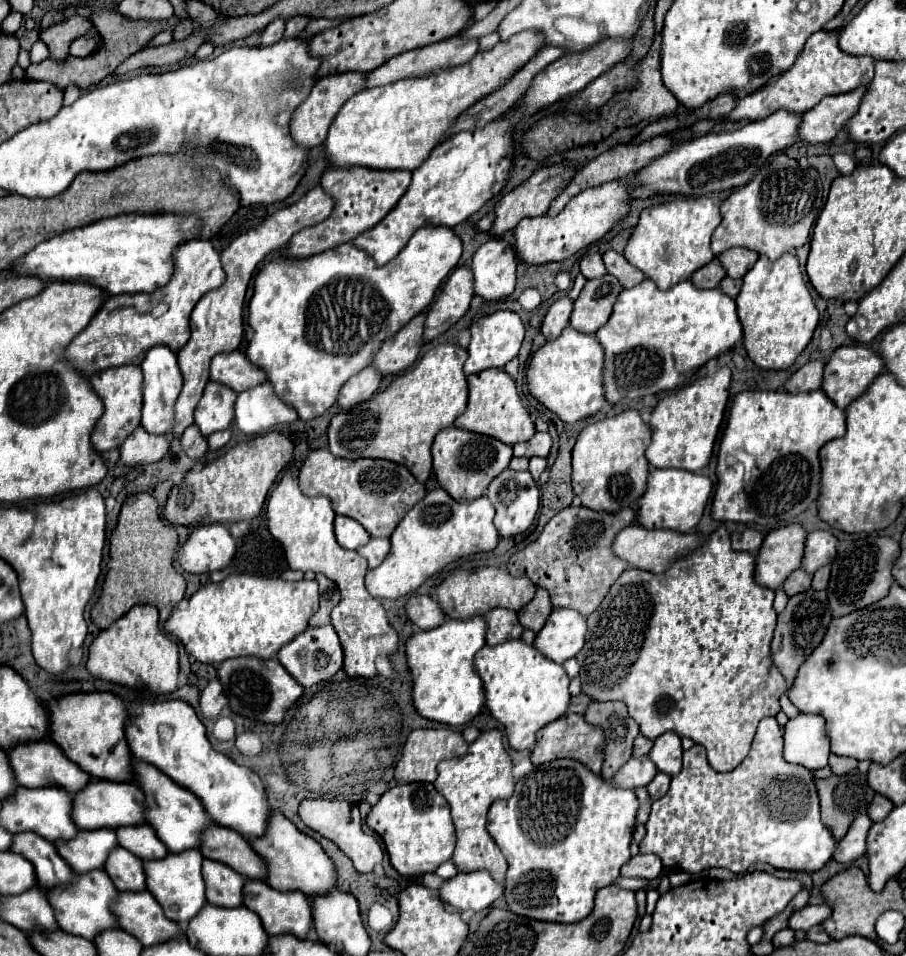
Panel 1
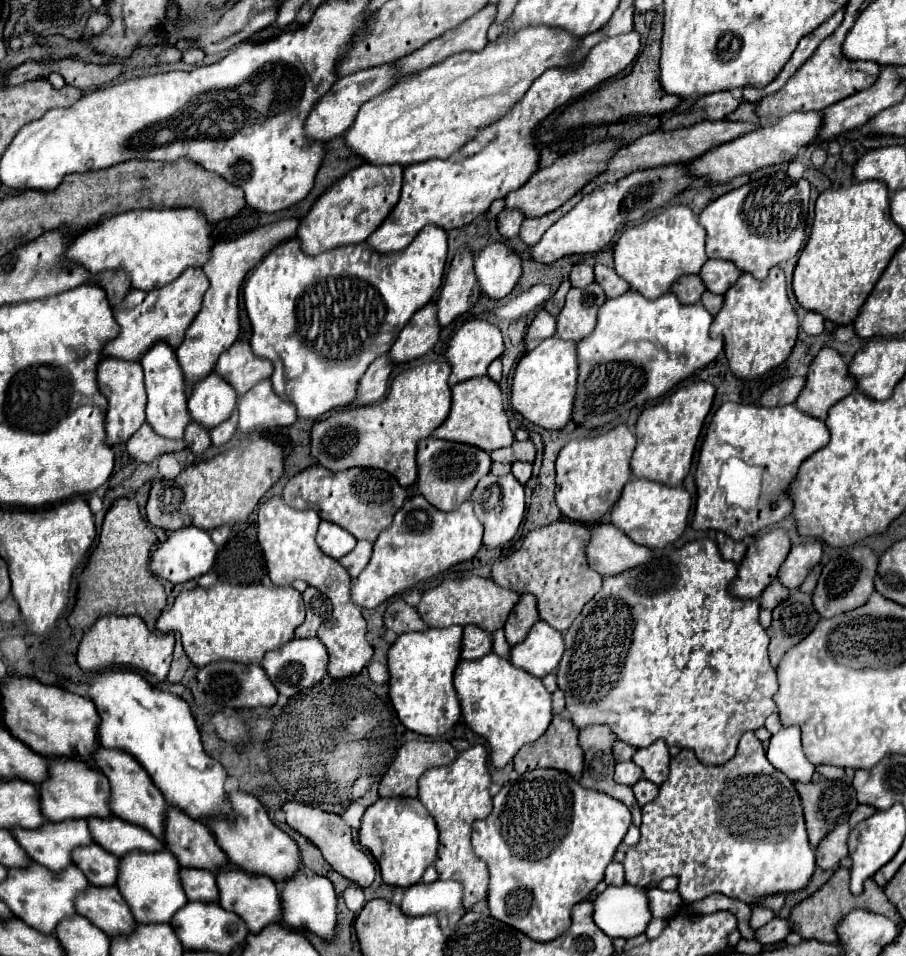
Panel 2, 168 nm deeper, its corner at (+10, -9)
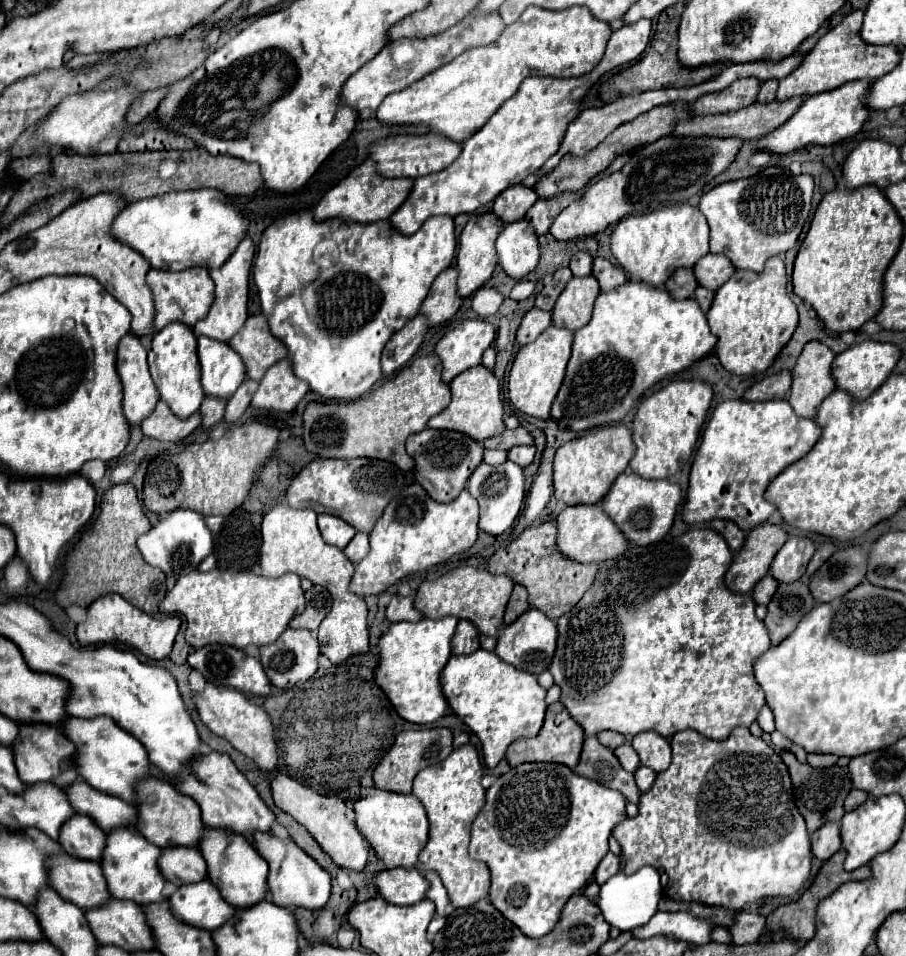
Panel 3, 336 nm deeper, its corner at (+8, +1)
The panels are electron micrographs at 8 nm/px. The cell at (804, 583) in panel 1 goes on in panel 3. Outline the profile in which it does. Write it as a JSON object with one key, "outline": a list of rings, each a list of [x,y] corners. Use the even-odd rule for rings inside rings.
{"outline":[[[766,574],[766,576],[754,586],[754,590],[752,590],[752,598],[754,598],[754,602],[766,606],[766,604],[770,602],[770,598],[772,598],[776,586],[778,586],[778,582],[776,582],[770,574]]]}

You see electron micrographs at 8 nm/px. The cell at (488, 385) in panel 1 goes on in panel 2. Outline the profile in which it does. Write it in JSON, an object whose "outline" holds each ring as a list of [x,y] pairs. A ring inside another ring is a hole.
{"outline":[[[480,376],[476,380],[466,380],[452,386],[452,410],[442,426],[438,426],[432,436],[452,442],[466,442],[478,446],[486,452],[506,448],[514,444],[514,434],[510,430],[510,422],[504,410],[504,398],[496,382],[488,376]]]}

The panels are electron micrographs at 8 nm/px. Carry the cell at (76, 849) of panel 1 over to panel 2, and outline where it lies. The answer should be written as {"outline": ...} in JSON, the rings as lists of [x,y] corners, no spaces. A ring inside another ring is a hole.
{"outline":[[[44,824],[44,832],[12,832],[26,848],[34,862],[50,868],[52,872],[62,872],[72,860],[74,848],[90,846],[94,842],[88,824]]]}

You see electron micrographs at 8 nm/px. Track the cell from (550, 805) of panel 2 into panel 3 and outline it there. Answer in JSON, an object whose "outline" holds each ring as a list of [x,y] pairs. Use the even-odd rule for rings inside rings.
{"outline":[[[520,764],[500,776],[486,790],[486,804],[472,824],[470,838],[470,856],[486,862],[490,868],[490,902],[494,908],[528,938],[548,934],[556,926],[562,906],[588,884],[598,862],[606,856],[614,824],[626,818],[624,806],[626,800],[622,794],[594,780],[586,780],[562,764]]]}

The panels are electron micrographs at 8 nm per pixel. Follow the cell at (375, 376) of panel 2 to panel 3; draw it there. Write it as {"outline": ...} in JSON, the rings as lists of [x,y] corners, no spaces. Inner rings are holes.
{"outline":[[[418,314],[412,320],[408,320],[406,326],[388,340],[388,344],[382,352],[382,372],[392,374],[392,372],[400,370],[412,358],[412,354],[418,350],[426,332],[428,332],[426,316]]]}

